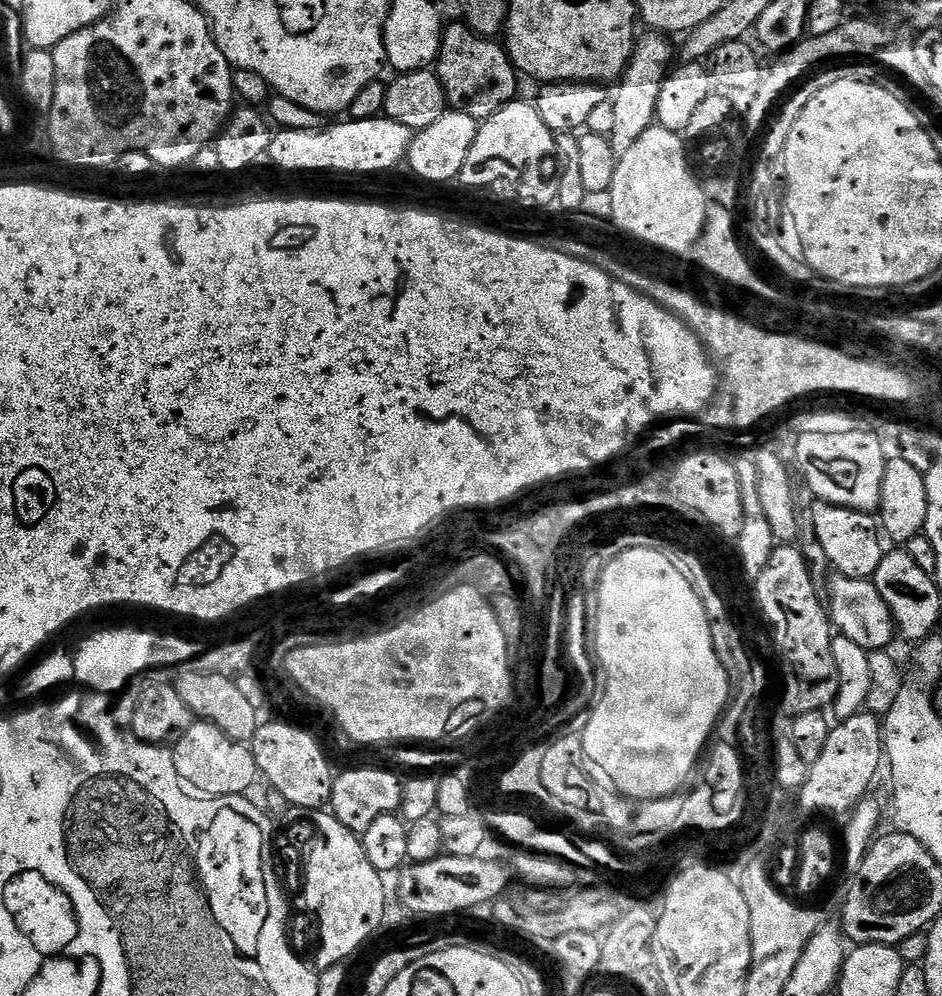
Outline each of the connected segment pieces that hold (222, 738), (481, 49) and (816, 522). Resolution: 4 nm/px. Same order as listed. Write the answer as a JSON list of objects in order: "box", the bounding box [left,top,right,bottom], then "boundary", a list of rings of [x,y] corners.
[{"box":[171,722,258,800],"boundary":[[[193,722],[175,741],[171,754],[180,783],[204,798],[217,800],[223,796],[245,795],[247,787],[258,778],[251,747],[230,738],[218,726],[207,722]]]},{"box":[434,22,518,122],"boundary":[[[463,22],[449,28],[447,25],[440,38],[440,53],[434,71],[444,87],[448,108],[470,114],[477,122],[489,120],[497,110],[518,96],[516,68],[507,51],[496,43],[495,39],[480,36]]]},{"box":[810,502,886,580],"boundary":[[[816,502],[813,505],[810,515],[814,531],[818,534],[818,541],[822,542],[823,549],[826,550],[831,567],[846,578],[872,580],[886,551],[877,517],[871,512],[859,512],[837,504]]]}]

